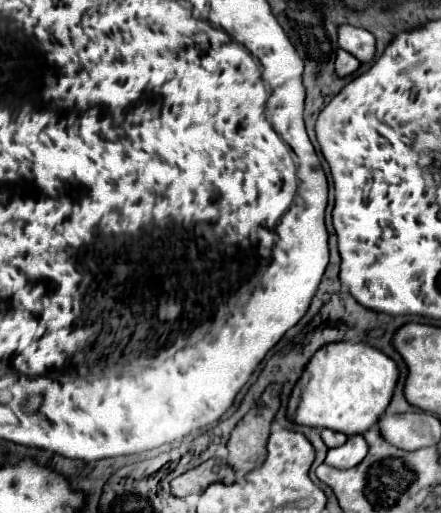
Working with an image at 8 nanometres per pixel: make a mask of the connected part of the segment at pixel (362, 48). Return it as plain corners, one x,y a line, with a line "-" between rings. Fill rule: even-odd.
350,24
338,26
338,46
354,54
358,60
370,60
374,56
374,36

